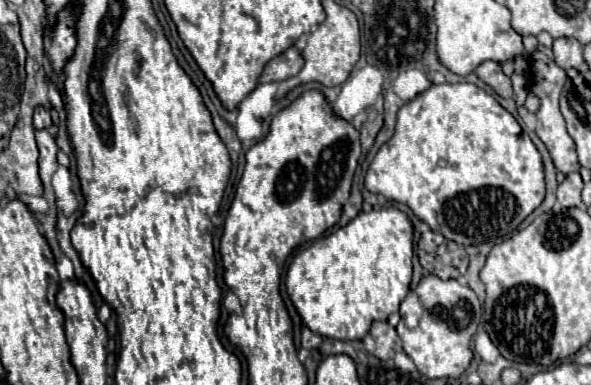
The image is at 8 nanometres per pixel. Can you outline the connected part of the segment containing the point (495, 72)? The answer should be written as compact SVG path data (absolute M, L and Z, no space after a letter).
M483 62L477 72L475 72L487 86L491 86L499 96L503 98L511 98L513 90L511 90L511 80L503 74L501 64L497 62Z

